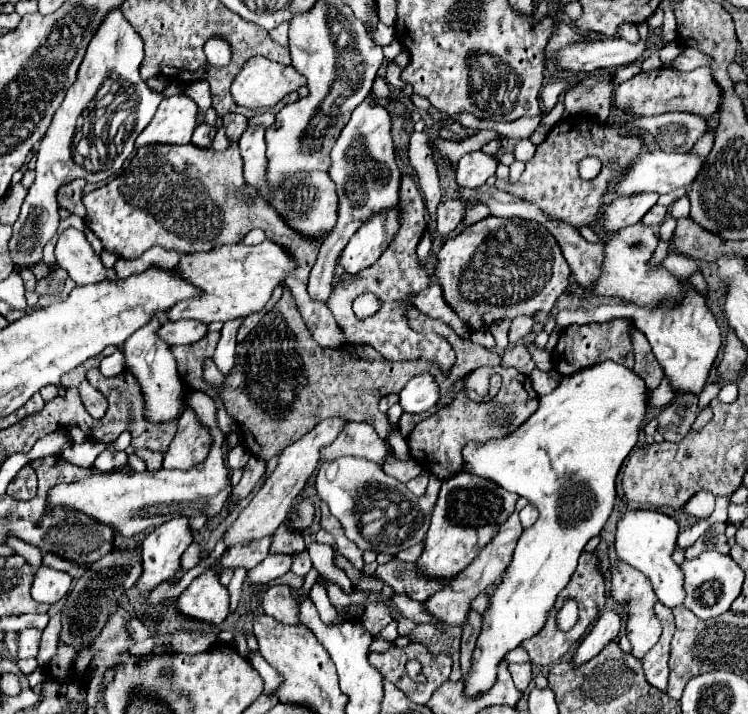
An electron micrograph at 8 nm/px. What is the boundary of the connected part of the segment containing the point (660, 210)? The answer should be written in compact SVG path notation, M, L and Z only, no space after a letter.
M654 205L654 207L642 217L642 223L644 223L644 225L660 225L660 223L666 219L666 213L668 213L666 207Z

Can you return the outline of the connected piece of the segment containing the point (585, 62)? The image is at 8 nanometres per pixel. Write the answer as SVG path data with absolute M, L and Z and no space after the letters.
M616 37L592 43L572 43L570 47L562 47L554 63L562 67L562 73L566 71L592 73L596 69L616 69L634 63L638 57L644 55L644 51L646 51L644 41L632 45Z

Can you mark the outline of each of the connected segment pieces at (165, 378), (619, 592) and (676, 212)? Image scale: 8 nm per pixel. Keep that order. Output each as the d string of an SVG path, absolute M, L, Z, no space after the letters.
M152 319L124 343L126 367L134 377L138 377L144 395L144 419L148 419L150 423L176 421L184 411L184 383L178 375L176 359L170 351L170 345L158 337L158 327L162 327L160 319Z
M616 563L612 567L612 583L610 583L610 595L614 601L618 601L620 605L626 605L626 637L632 643L632 655L642 659L660 639L662 633L662 625L658 623L656 615L654 615L654 605L656 605L656 595L652 589L650 579L646 579L646 575L642 575L638 569L626 565L626 563Z
M688 195L676 199L672 205L670 205L670 215L674 219L680 219L680 217L688 217L690 213L690 201L688 201Z

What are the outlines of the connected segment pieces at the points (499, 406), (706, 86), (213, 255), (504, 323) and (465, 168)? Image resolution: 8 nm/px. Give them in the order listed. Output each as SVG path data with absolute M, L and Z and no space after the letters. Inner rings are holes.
M503 366L478 368L474 370L472 374L470 373L466 376L465 390L457 394L454 403L452 403L450 407L438 409L432 417L428 417L428 419L424 419L424 421L420 421L420 423L416 425L416 429L414 429L414 431L410 433L410 437L408 437L410 455L412 455L412 459L414 459L416 463L420 463L426 471L430 471L432 475L438 475L438 479L444 481L444 479L448 479L448 477L452 477L452 475L456 475L456 473L462 471L462 463L464 463L464 461L462 461L460 449L462 449L464 443L468 443L468 441L488 441L488 439L494 439L494 437L508 435L508 433L512 433L516 427L520 427L520 425L524 423L524 419L528 419L536 409L538 409L538 395L536 395L534 389L532 389L530 377L527 378L526 375L518 373L516 369L508 369L508 367ZM493 373L502 375L502 389L500 389L500 393L498 393L492 401L488 401L488 403L476 403L476 401L472 401L472 399L467 397L466 390L470 390L471 387L473 388L473 384L475 384L476 380L479 383L479 379L481 381L483 374L487 376Z
M700 67L688 73L676 69L656 69L648 73L638 73L636 77L628 79L626 83L614 89L612 103L620 111L630 111L632 117L648 117L648 115L662 115L670 111L684 111L692 115L710 117L718 111L720 105L720 89L716 87L714 79L710 77L710 67Z
M262 241L260 245L224 245L208 253L182 253L182 259L174 267L176 275L184 277L188 283L200 287L200 295L194 299L178 301L168 313L168 321L196 319L204 323L230 321L238 317L248 317L260 311L270 299L274 287L284 281L294 269L294 259L276 243Z
M506 318L493 323L489 327L489 330L495 339L497 351L500 351L500 353L503 352L509 344L508 329L510 323L511 320Z
M484 151L466 153L456 163L456 185L476 189L496 173L496 167L498 167L498 159L492 155L486 155Z

